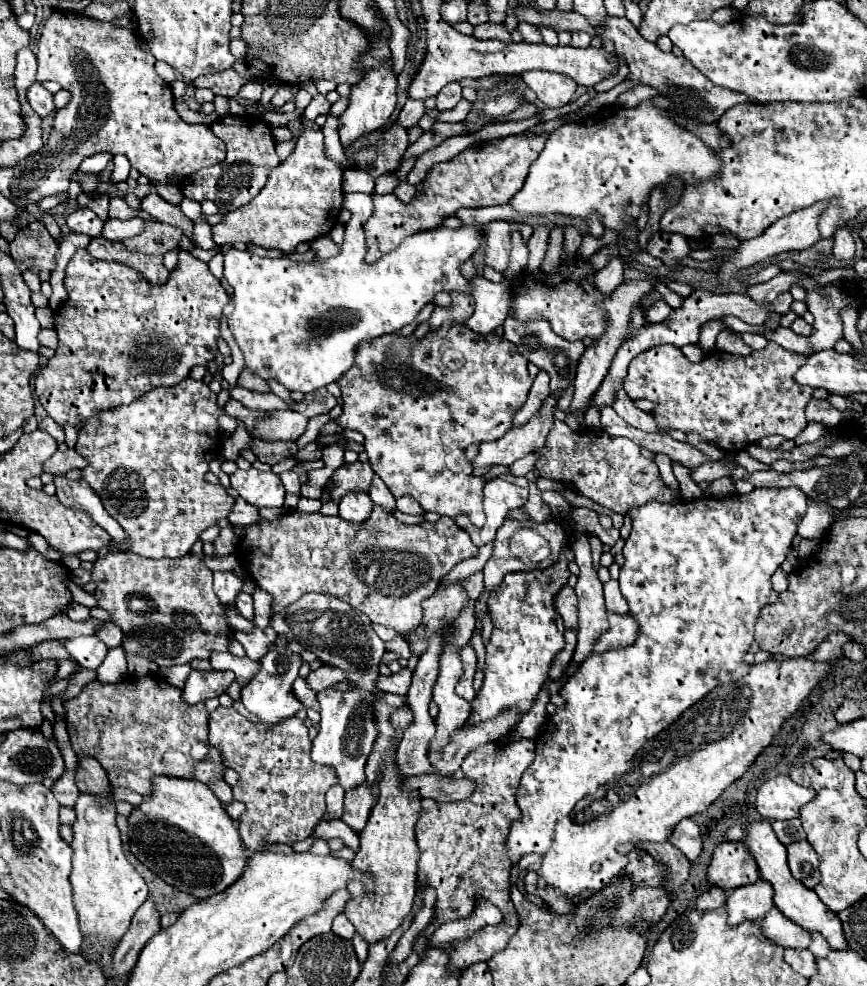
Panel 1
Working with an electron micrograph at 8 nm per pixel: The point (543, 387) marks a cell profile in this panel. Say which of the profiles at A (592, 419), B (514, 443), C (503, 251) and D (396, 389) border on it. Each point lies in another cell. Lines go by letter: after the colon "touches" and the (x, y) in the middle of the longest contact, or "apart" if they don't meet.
A: apart
B: touches (533, 414)
C: apart
D: touches (524, 404)

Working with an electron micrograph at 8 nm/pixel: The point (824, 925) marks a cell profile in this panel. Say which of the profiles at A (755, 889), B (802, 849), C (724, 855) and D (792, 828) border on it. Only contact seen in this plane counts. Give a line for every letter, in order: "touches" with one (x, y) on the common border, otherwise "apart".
A: touches (771, 888)
B: touches (792, 874)
C: touches (753, 857)
D: touches (776, 836)

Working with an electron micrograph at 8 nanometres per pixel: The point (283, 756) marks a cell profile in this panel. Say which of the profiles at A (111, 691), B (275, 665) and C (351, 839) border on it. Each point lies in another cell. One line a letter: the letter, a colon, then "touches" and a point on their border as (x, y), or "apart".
A: touches (212, 744)
B: touches (277, 721)
C: touches (315, 826)

